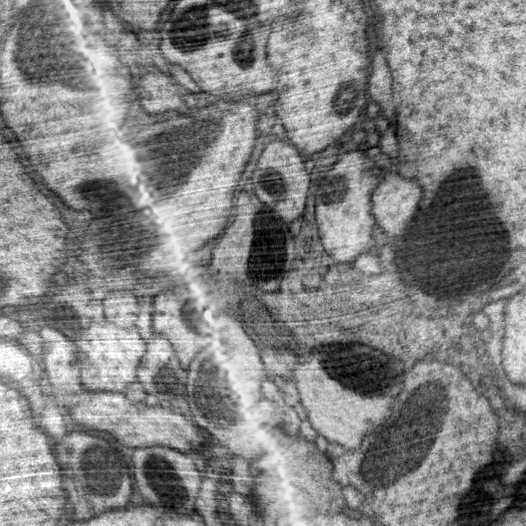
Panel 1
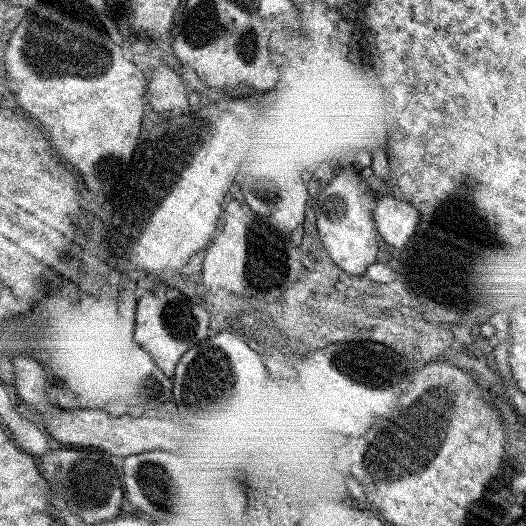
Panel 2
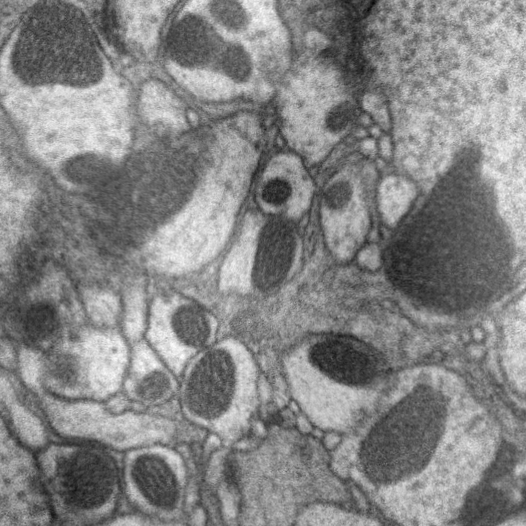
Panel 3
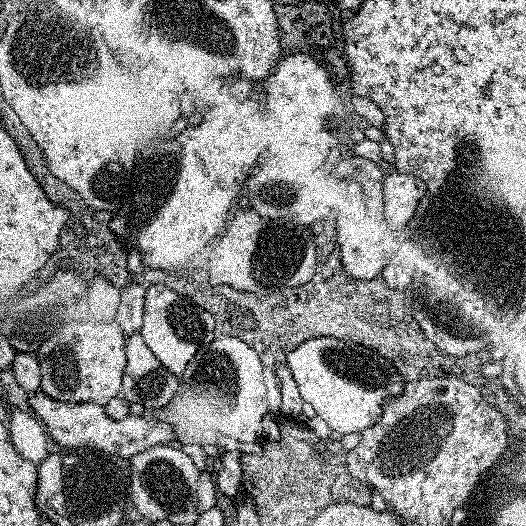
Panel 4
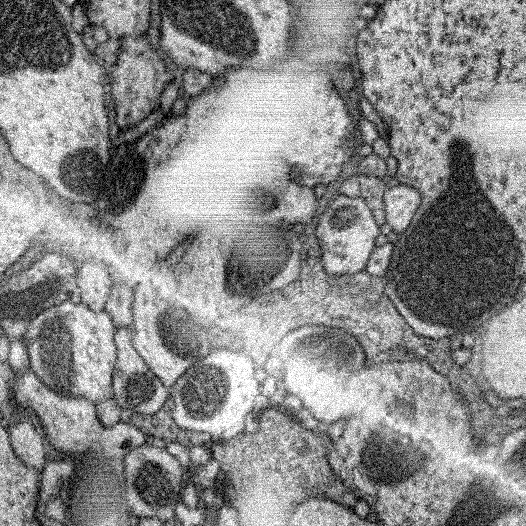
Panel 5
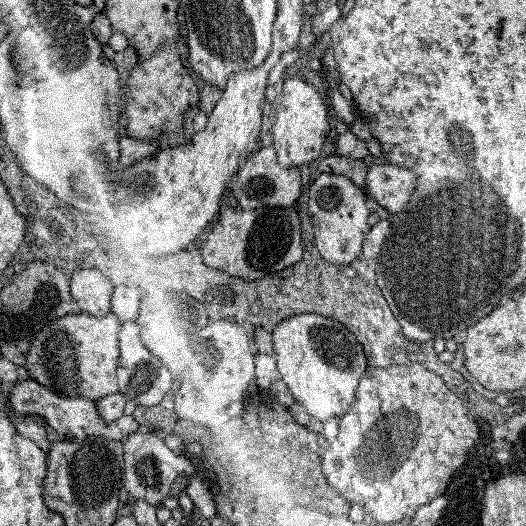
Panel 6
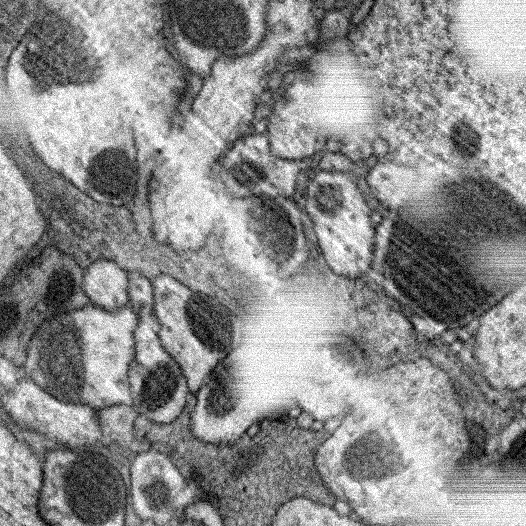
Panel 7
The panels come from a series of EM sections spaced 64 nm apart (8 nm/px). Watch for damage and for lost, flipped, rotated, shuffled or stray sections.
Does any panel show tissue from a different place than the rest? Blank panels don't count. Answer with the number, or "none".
none

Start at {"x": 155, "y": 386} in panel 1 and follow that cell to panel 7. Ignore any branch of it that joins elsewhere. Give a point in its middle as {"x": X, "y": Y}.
{"x": 155, "y": 380}

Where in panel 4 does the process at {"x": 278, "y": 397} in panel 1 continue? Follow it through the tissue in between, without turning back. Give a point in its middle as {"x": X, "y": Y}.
{"x": 274, "y": 392}

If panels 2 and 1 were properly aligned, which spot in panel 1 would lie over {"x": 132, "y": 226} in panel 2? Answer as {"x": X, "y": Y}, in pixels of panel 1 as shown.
{"x": 140, "y": 236}

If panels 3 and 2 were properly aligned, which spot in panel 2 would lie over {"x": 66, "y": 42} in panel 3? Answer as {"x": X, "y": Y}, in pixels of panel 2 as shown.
{"x": 72, "y": 35}

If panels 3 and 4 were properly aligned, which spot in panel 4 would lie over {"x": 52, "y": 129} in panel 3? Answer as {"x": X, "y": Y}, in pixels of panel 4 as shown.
{"x": 72, "y": 140}

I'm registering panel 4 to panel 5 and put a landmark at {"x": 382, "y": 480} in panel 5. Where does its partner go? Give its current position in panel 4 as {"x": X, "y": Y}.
{"x": 397, "y": 475}

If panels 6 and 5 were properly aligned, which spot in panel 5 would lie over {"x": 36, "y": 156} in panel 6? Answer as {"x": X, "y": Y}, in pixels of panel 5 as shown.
{"x": 27, "y": 148}

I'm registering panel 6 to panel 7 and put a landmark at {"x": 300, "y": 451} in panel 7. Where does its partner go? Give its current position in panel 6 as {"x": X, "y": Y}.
{"x": 303, "y": 455}

